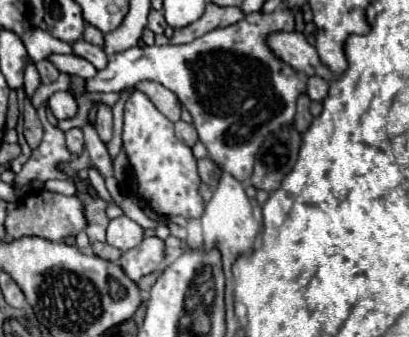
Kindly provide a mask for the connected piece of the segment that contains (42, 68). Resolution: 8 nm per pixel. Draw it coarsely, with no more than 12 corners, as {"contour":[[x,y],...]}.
{"contour":[[49,61],[37,63],[45,81],[59,77],[57,67]]}

